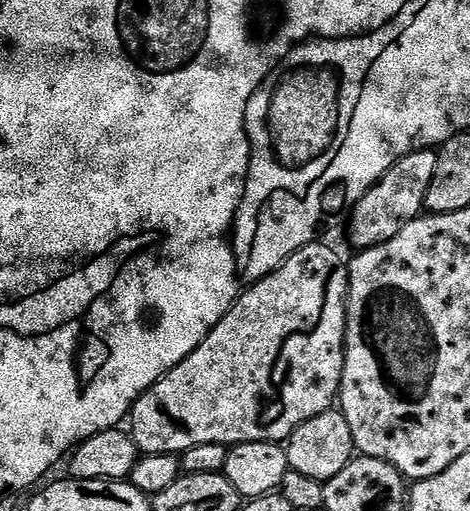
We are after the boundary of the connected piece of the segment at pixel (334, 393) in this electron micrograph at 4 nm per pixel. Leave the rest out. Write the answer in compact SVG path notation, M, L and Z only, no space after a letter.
M315 242L304 246L296 254L292 254L272 274L257 280L251 288L246 289L238 297L230 312L216 327L210 329L208 338L200 342L200 346L191 356L184 358L167 376L157 380L134 403L128 417L128 435L133 440L139 453L147 456L156 454L181 454L187 452L194 444L224 444L233 446L244 442L285 442L308 418L316 418L316 414L324 414L335 407L342 387L342 371L346 357L346 297L350 291L350 269L347 261L341 260L326 244Z

